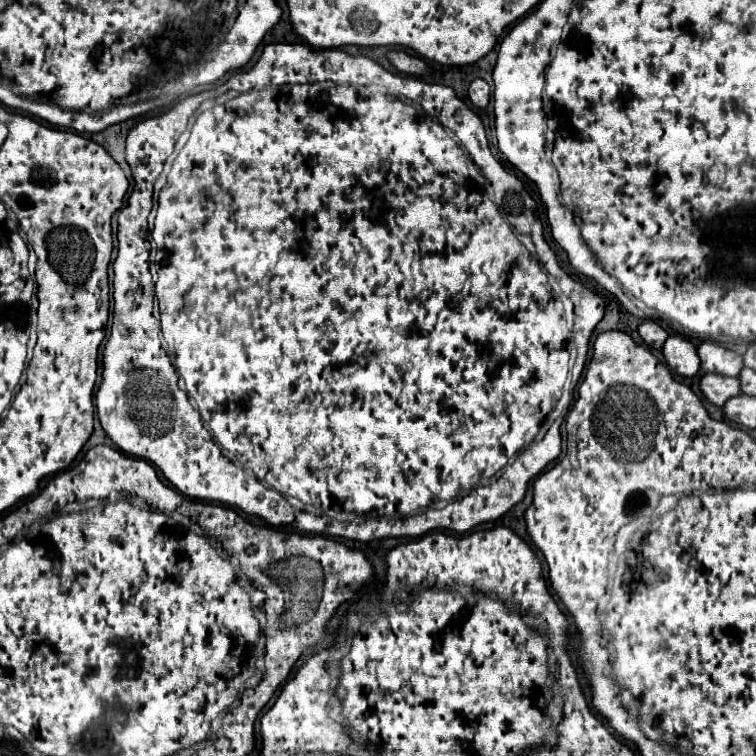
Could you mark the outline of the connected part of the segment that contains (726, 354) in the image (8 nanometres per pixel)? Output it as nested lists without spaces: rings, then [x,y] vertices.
[[[711,341],[701,343],[697,349],[697,355],[701,359],[701,371],[705,371],[705,373],[721,373],[721,375],[737,377],[743,367],[741,355],[737,355],[735,351],[729,351],[717,343],[711,343]]]

